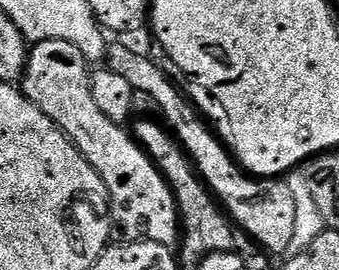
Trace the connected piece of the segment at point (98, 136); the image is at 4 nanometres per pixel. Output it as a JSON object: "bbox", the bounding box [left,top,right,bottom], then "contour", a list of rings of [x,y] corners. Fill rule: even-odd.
{"bbox":[22,41,182,244],"contour":[[[42,41],[35,44],[28,53],[28,65],[24,68],[22,90],[26,98],[46,117],[50,117],[68,134],[73,145],[94,165],[94,169],[102,177],[108,187],[109,196],[114,197],[114,219],[124,230],[123,238],[128,241],[147,241],[150,243],[175,244],[182,235],[180,212],[176,206],[176,197],[168,180],[160,174],[160,168],[148,157],[148,152],[136,142],[131,134],[124,132],[121,124],[110,121],[106,113],[98,107],[92,92],[92,77],[89,60],[85,59],[82,49],[70,41]]]}

